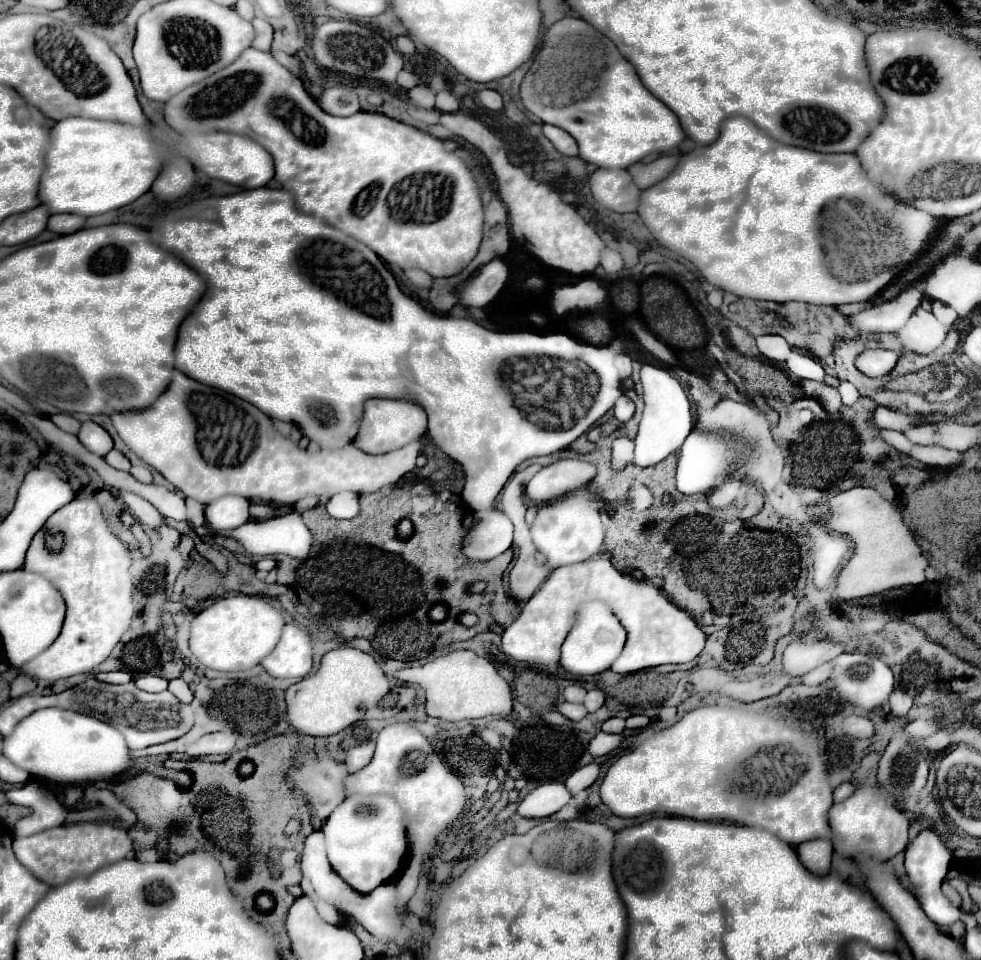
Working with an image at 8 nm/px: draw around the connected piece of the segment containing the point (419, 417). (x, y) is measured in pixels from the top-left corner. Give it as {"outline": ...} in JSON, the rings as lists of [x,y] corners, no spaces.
{"outline":[[[369,399],[365,403],[361,429],[353,443],[365,453],[379,455],[379,453],[389,453],[393,449],[399,449],[415,441],[415,437],[423,437],[425,431],[427,431],[427,415],[417,403],[397,401],[397,399]]]}

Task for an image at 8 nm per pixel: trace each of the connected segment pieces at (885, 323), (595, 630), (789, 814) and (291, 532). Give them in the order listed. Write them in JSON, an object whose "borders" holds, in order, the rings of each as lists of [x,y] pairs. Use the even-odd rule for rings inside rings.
{"borders":[[[[901,297],[895,301],[887,301],[881,303],[879,307],[867,307],[857,315],[849,317],[849,323],[857,329],[857,331],[865,331],[865,333],[895,333],[899,331],[907,319],[911,317],[911,313],[915,311],[919,301],[909,301],[909,297]]],[[[585,601],[579,605],[575,627],[571,627],[571,633],[567,635],[561,647],[559,663],[573,675],[597,675],[613,665],[613,661],[623,651],[625,641],[627,641],[627,631],[613,615],[609,605],[605,601]]],[[[711,705],[711,707],[699,707],[689,711],[683,719],[679,719],[673,727],[659,731],[655,737],[643,741],[637,749],[633,749],[627,755],[621,755],[607,771],[603,783],[601,783],[601,799],[603,803],[617,815],[617,817],[641,817],[641,815],[653,815],[653,813],[667,813],[667,815],[679,815],[689,819],[711,819],[711,817],[725,817],[733,823],[761,827],[773,835],[777,835],[781,841],[787,841],[789,845],[797,845],[809,839],[829,839],[831,841],[831,827],[827,825],[827,809],[831,809],[833,799],[831,791],[825,787],[827,781],[827,765],[823,765],[823,755],[815,753],[813,759],[809,759],[809,773],[803,773],[791,789],[777,793],[777,795],[755,795],[749,791],[733,791],[731,779],[735,773],[743,767],[743,763],[759,753],[765,747],[783,745],[789,741],[797,741],[805,735],[803,729],[791,729],[783,717],[767,717],[767,713],[747,713],[743,705]]],[[[297,511],[285,515],[285,517],[275,517],[263,523],[251,521],[249,525],[241,525],[231,531],[223,531],[227,537],[237,539],[247,553],[251,555],[275,555],[283,553],[295,559],[305,559],[311,549],[311,533],[301,521],[301,515]],[[243,527],[251,531],[243,531]],[[251,543],[255,543],[251,549]]]]}

